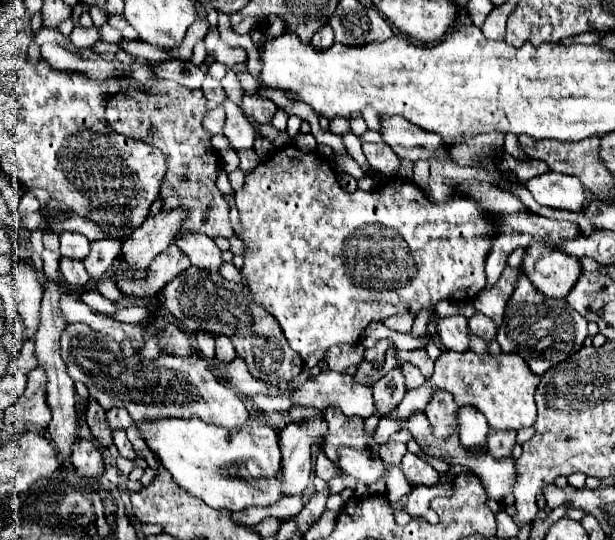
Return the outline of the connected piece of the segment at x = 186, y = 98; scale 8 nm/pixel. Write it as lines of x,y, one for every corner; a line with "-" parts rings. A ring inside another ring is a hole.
140,86
144,90
128,90
128,92
118,92
106,100
106,121
118,134
132,136
134,140
144,140
146,144
152,144
154,148
160,148
166,156
166,174
160,186
160,198
162,198
162,212
164,208
188,208
188,220
184,220
184,228
180,228
180,236
184,232
204,232
210,238
224,236
230,238
234,236
234,228
230,224
230,206
216,188
216,176
222,170
220,154
218,150
210,144
210,132
204,128
202,120
206,116
206,98
202,96
200,90
188,90
188,88
178,88
172,92
156,90
150,86

